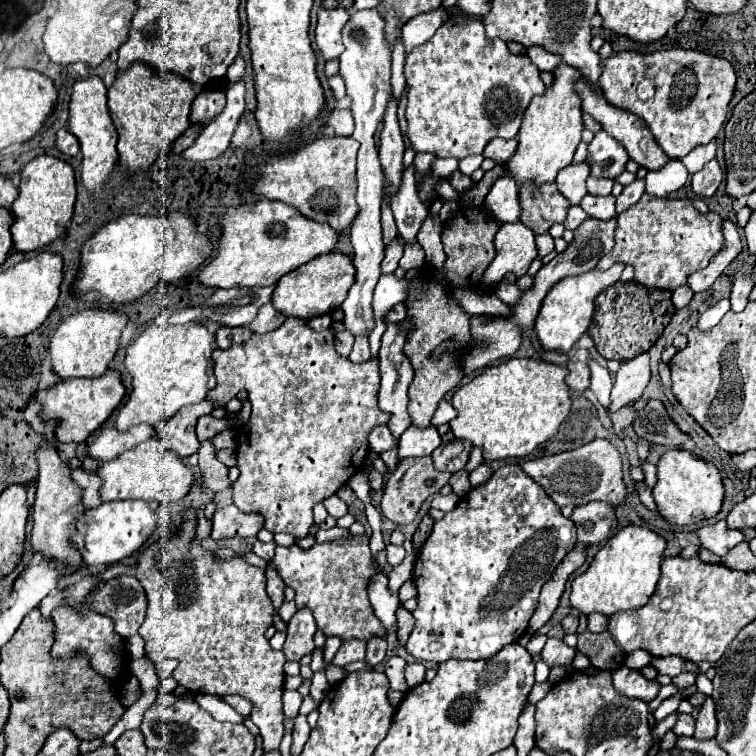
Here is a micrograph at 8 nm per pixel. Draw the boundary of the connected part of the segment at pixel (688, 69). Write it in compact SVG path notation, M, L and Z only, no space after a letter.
M661 49L655 53L623 51L613 53L609 59L603 61L603 75L599 87L609 105L615 105L641 117L649 125L649 129L655 135L655 141L667 155L669 153L687 155L695 147L705 145L717 137L727 117L727 105L733 97L735 71L727 59L719 59L699 51L685 51L685 49Z

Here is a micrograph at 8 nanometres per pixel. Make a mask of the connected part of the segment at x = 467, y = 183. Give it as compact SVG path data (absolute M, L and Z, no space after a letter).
M453 171L453 173L447 177L447 181L449 181L451 187L453 187L455 191L459 191L459 193L461 193L461 191L467 191L469 187L475 185L475 183L473 183L467 175L463 175L461 171Z

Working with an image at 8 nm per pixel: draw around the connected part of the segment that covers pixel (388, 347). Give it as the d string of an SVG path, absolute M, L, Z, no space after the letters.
M397 323L387 325L383 339L381 339L381 349L379 349L379 373L381 373L381 389L379 389L379 407L385 413L391 413L391 419L387 423L387 427L391 429L391 435L399 441L399 437L403 435L403 431L411 425L409 421L409 413L407 413L407 387L413 379L413 367L409 363L409 359L403 353L403 345L405 345L405 337L403 331L399 329Z

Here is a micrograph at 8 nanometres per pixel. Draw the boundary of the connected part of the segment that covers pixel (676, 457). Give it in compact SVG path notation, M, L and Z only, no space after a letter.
M669 449L657 465L657 485L653 487L653 499L657 513L665 521L673 525L691 525L715 517L721 511L725 491L721 475L711 461L703 461L683 449Z

